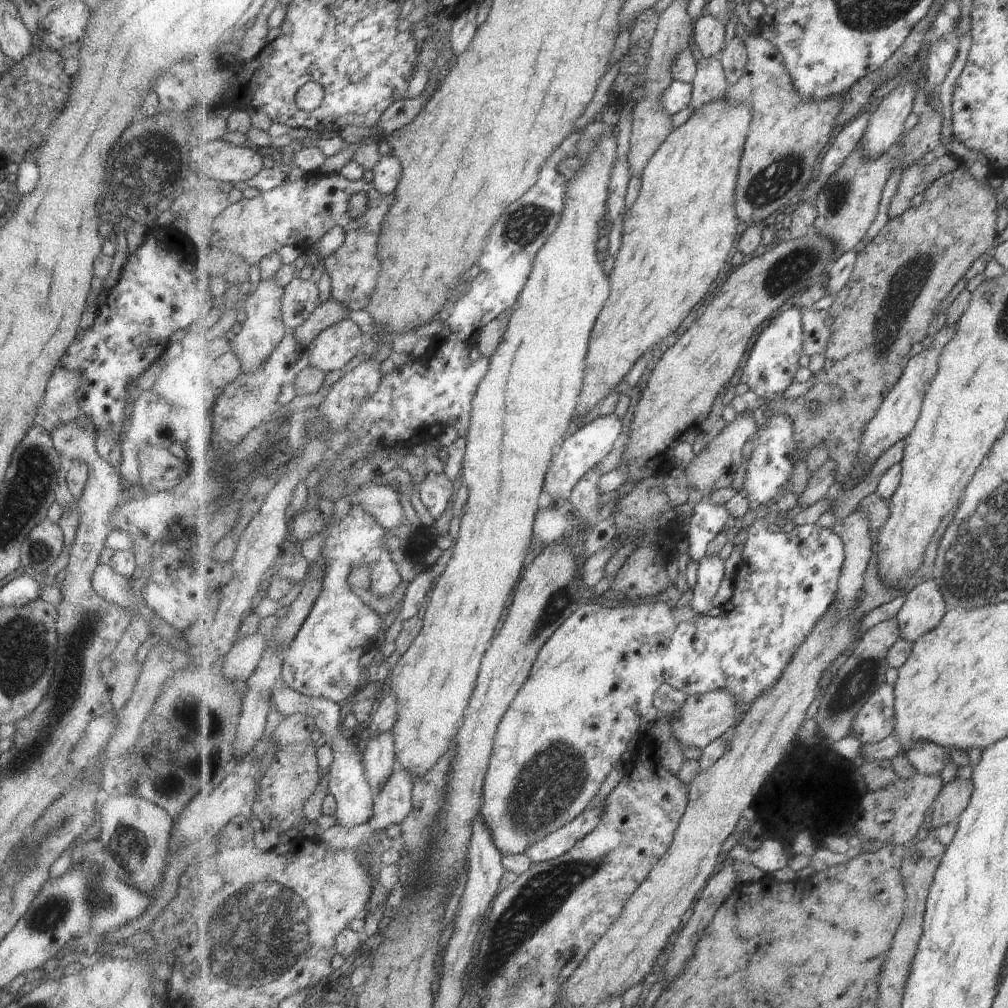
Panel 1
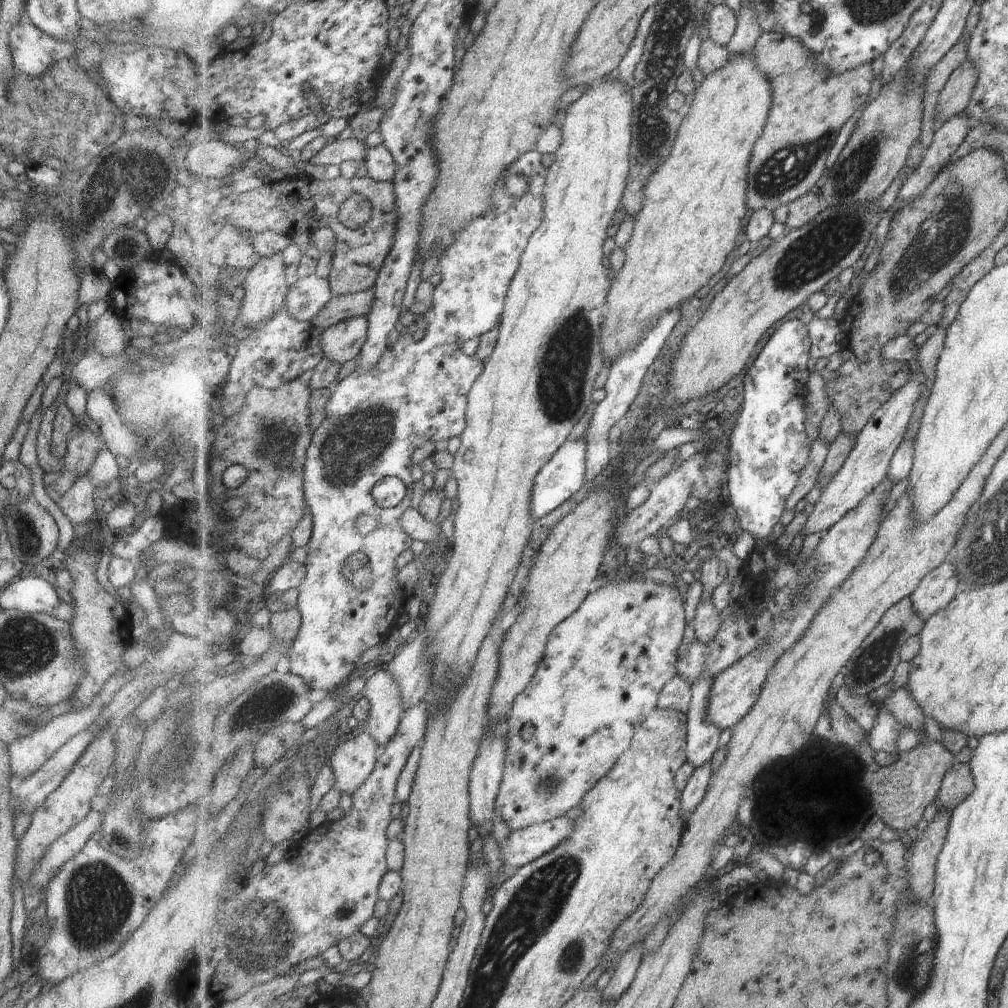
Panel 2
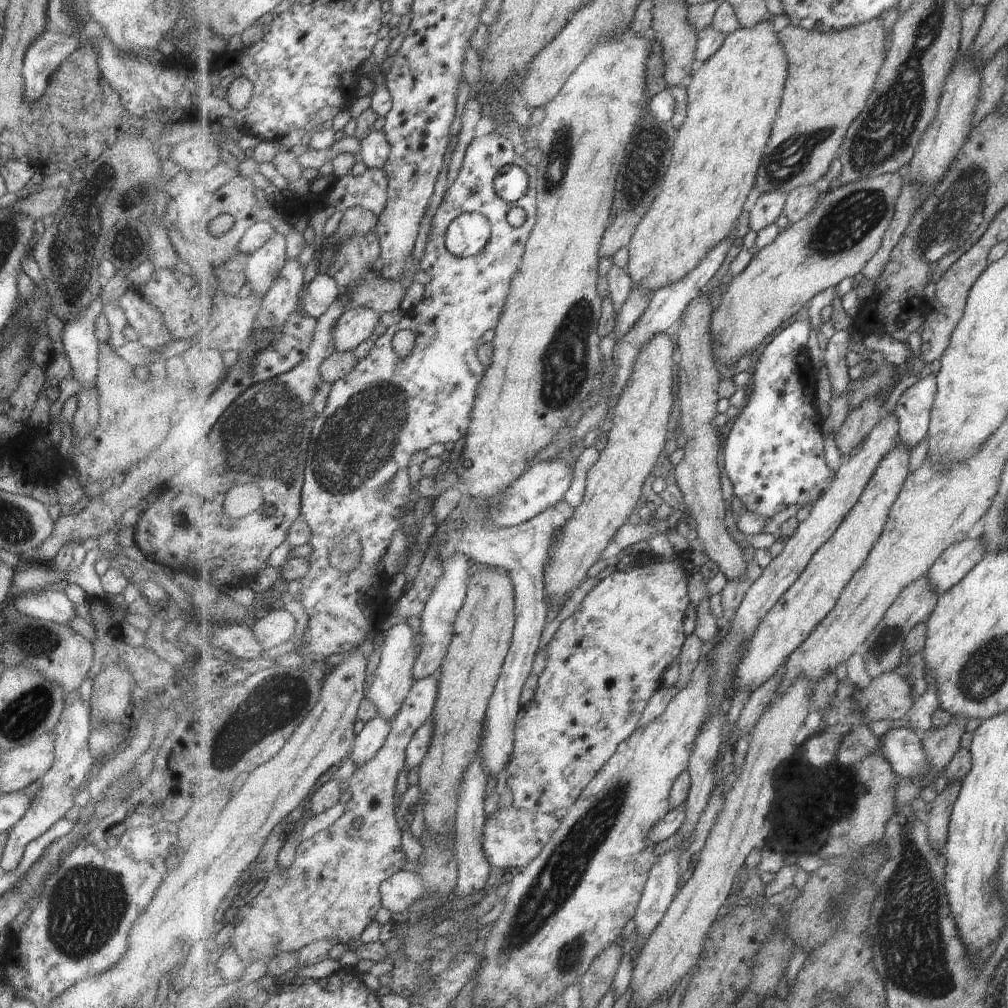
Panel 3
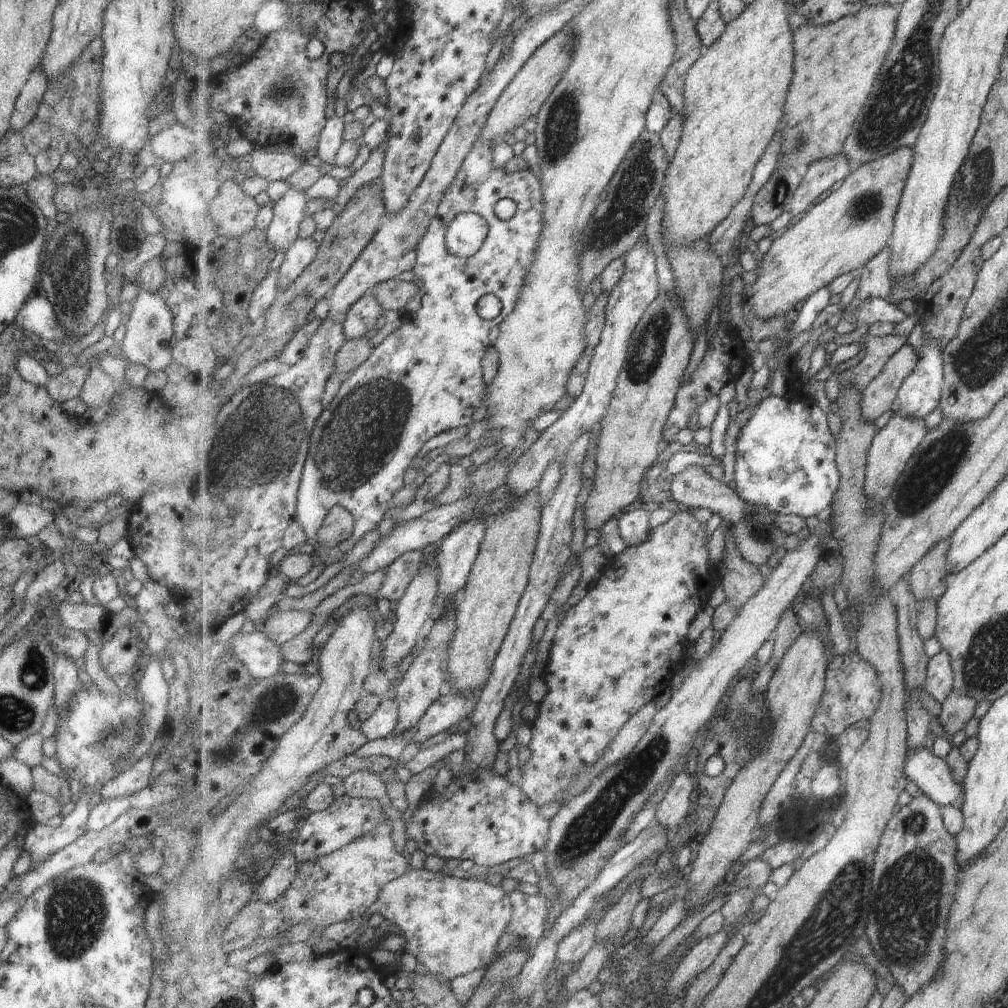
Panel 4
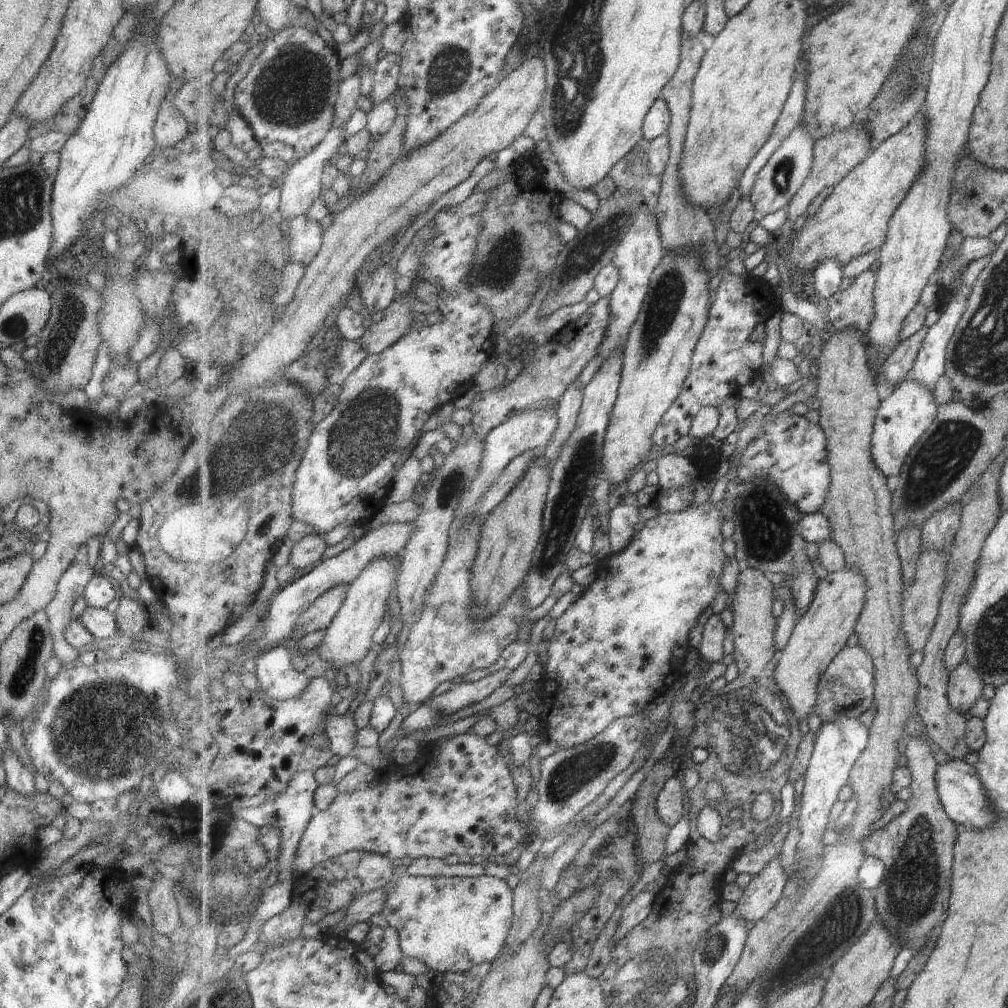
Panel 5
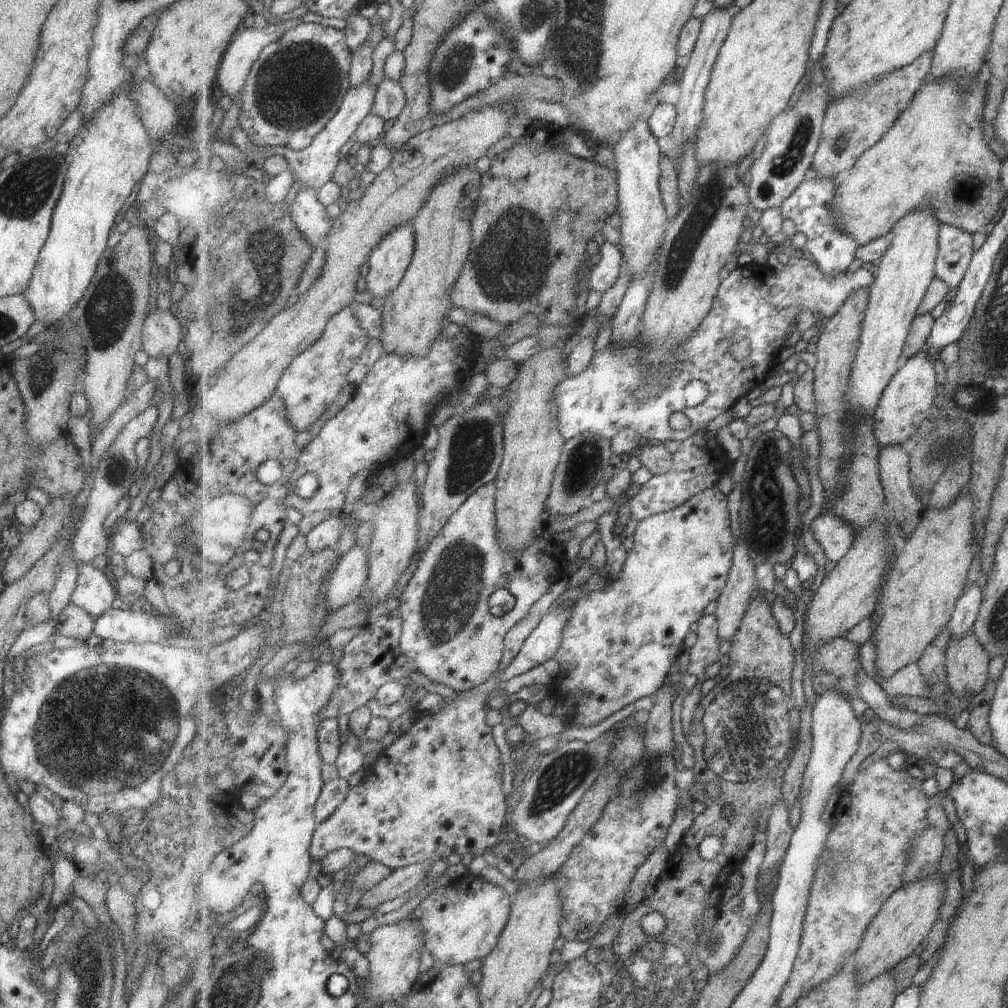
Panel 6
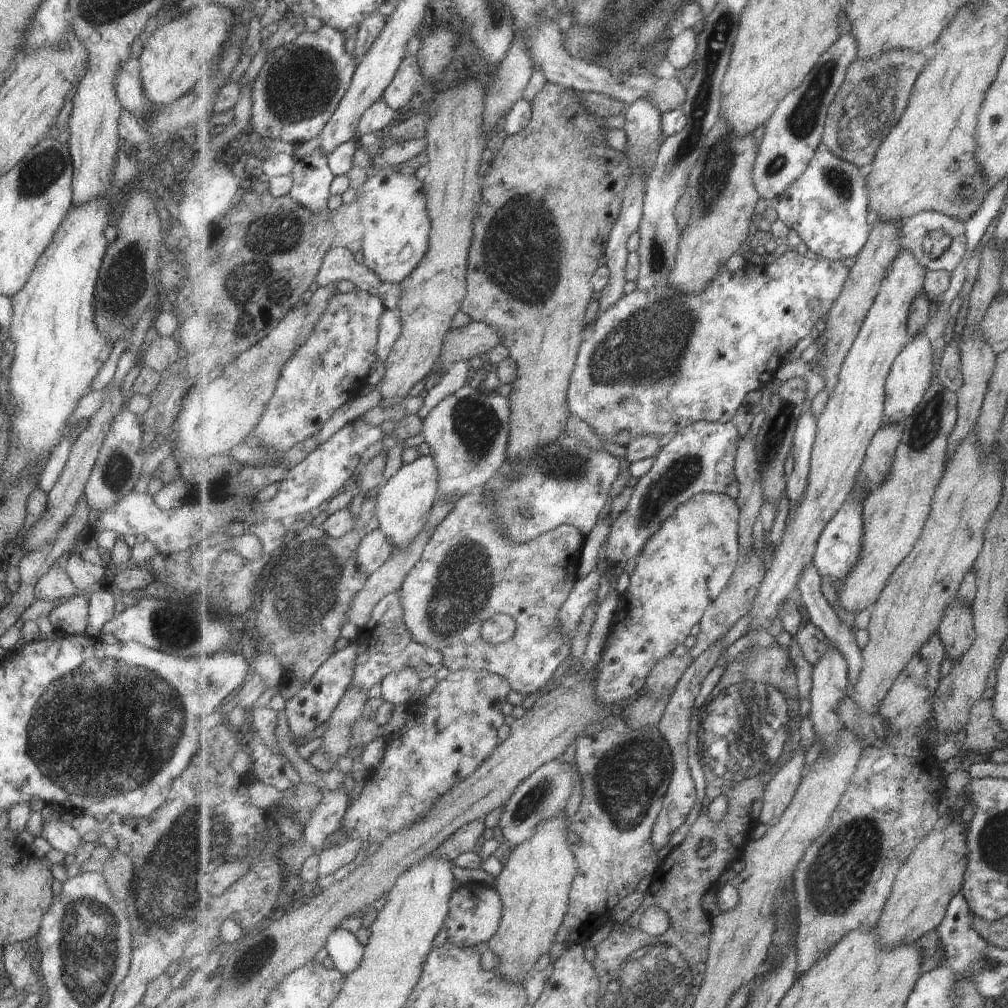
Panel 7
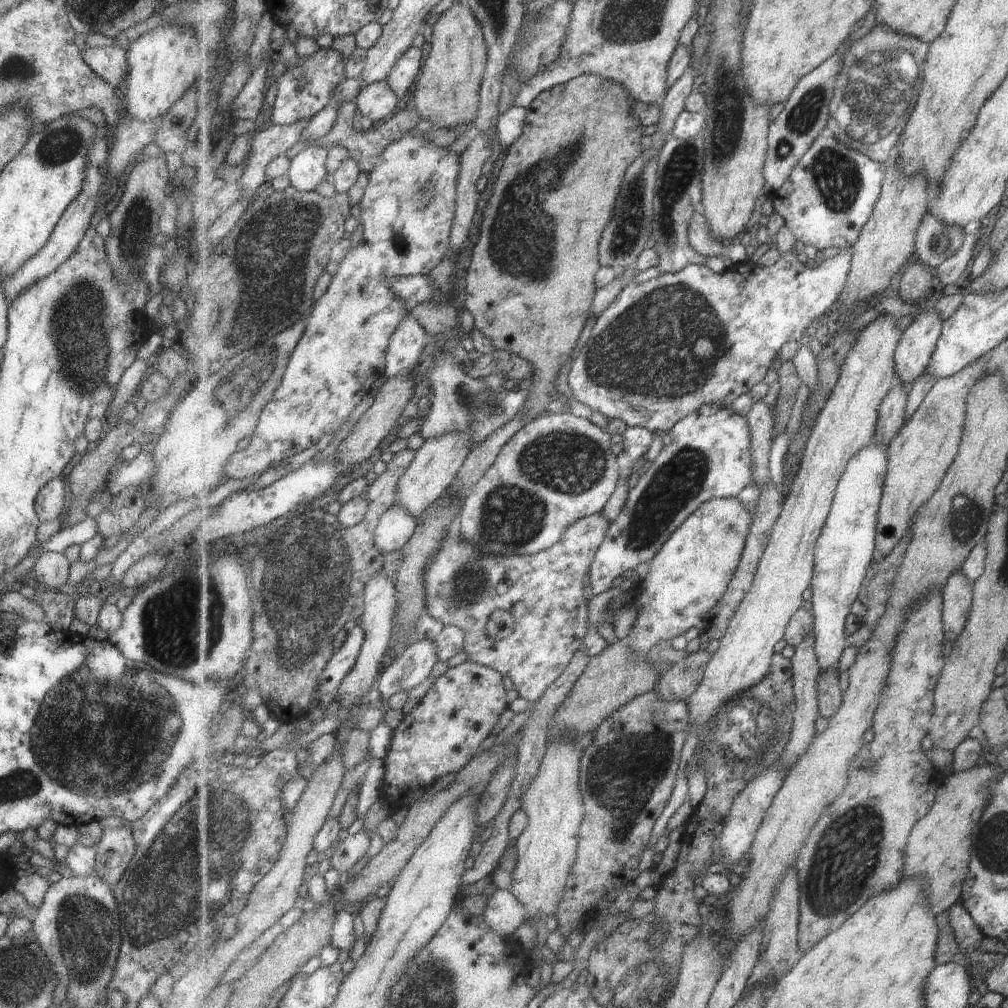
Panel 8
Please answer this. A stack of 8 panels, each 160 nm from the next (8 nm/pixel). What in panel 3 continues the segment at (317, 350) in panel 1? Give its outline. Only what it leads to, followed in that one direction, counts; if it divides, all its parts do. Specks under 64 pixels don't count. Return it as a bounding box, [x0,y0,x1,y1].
[334,307,379,351]

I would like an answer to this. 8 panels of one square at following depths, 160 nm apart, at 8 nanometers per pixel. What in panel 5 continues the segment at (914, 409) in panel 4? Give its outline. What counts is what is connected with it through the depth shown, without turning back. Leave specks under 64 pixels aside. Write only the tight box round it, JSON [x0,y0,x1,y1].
[911,256,988,391]

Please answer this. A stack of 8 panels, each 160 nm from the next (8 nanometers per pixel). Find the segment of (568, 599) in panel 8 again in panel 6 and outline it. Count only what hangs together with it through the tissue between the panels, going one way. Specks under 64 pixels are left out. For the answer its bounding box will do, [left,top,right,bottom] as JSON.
[400,483,571,692]

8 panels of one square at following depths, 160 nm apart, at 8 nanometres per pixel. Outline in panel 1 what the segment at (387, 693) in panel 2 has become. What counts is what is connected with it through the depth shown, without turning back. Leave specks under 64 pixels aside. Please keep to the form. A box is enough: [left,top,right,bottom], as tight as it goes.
[365,730,398,793]

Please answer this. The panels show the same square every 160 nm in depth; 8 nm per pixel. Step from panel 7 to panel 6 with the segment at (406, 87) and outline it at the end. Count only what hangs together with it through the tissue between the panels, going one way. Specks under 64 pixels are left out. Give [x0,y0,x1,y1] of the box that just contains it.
[372,81,406,122]

